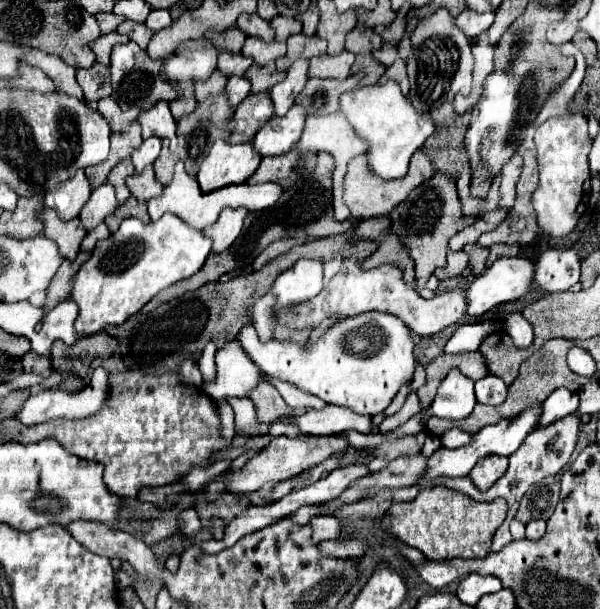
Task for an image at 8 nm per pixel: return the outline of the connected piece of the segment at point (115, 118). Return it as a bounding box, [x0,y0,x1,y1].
[98,96,140,132]

